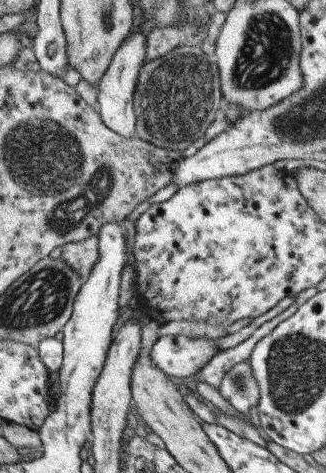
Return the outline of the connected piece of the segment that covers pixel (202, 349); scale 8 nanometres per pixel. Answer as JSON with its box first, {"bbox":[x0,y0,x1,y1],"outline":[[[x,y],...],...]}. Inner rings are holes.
{"bbox":[151,335,221,379],"outline":[[[171,335],[158,338],[151,349],[151,359],[163,373],[185,379],[199,376],[201,369],[218,353],[221,349],[215,339]]]}

